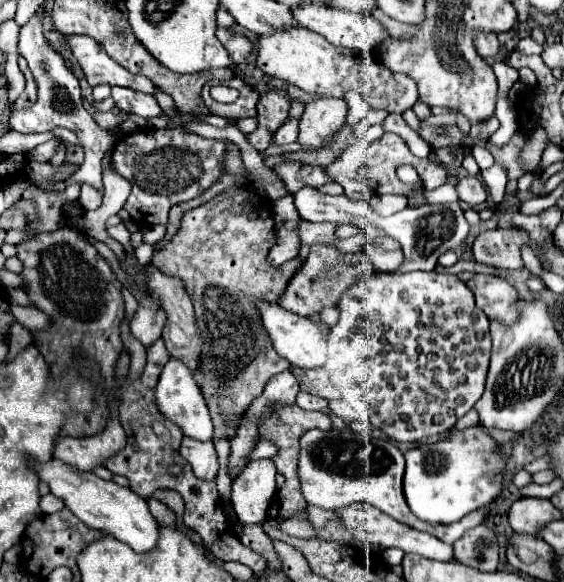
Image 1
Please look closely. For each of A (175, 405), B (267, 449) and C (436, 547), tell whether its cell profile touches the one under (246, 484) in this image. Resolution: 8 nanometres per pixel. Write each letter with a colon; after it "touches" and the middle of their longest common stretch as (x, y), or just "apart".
A: apart
B: touches (259, 458)
C: apart

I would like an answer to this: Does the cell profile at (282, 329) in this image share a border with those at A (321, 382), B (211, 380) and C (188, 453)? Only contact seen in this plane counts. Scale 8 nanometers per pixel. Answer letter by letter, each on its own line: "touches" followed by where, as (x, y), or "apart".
A: touches (303, 368)
B: touches (267, 332)
C: apart

